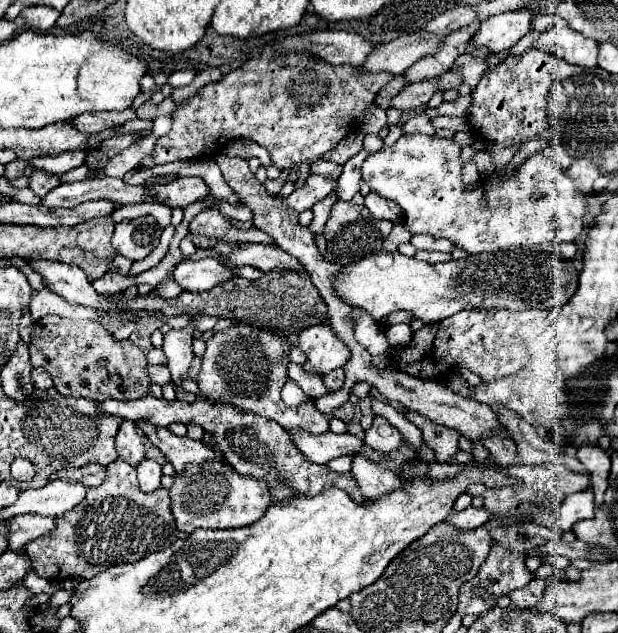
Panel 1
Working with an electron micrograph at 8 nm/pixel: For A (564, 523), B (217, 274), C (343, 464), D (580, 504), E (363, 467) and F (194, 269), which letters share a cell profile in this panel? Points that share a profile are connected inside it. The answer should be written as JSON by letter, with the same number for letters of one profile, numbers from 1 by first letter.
{"A":1,"B":2,"C":3,"D":1,"E":4,"F":2}

